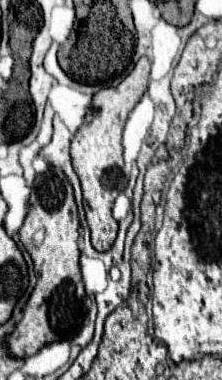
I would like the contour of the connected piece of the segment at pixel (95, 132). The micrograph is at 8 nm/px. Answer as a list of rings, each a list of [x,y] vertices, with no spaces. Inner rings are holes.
[[[141,57],[135,69],[117,85],[117,87],[103,87],[93,95],[93,103],[87,109],[85,121],[75,133],[71,141],[71,163],[75,173],[81,181],[83,201],[85,201],[85,217],[91,229],[91,243],[97,251],[111,249],[117,237],[117,221],[111,215],[113,201],[123,191],[125,177],[123,177],[123,147],[121,147],[121,133],[127,121],[129,111],[139,103],[143,93],[147,91],[149,81],[149,59]]]

